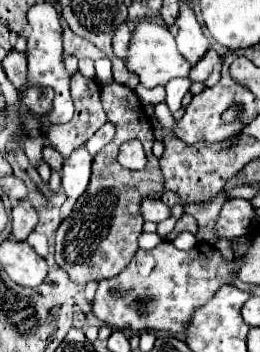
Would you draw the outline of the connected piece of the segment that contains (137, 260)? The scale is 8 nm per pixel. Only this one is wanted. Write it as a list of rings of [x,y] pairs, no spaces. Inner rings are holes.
[[[161,241],[151,251],[139,249],[117,277],[99,281],[93,313],[115,329],[147,329],[175,335],[183,331],[193,309],[205,305],[213,293],[229,281],[231,271],[237,271],[237,263],[225,265],[221,253],[209,243],[197,243],[191,251],[181,251],[171,241]],[[115,289],[123,289],[123,297],[117,297],[113,293]]]

